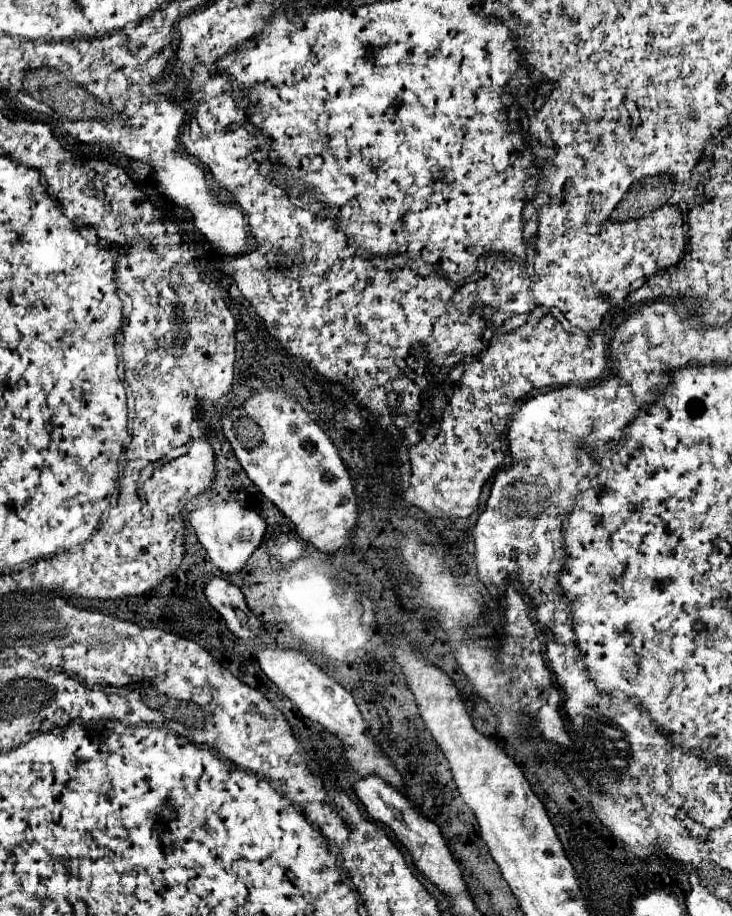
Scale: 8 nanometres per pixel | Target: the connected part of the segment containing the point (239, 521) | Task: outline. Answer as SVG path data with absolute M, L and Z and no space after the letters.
M235 501L209 503L207 507L193 511L191 517L189 517L189 523L195 529L195 535L197 535L199 543L205 547L213 565L225 575L235 575L245 567L247 559L261 545L265 529L267 529L267 523L261 515L257 515L251 509L241 507Z

